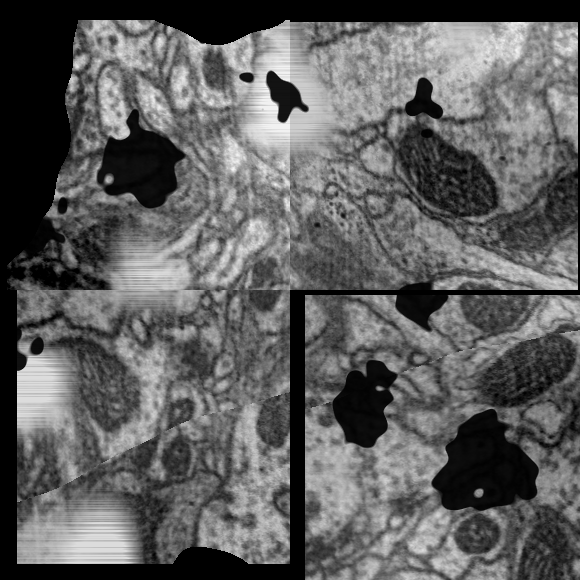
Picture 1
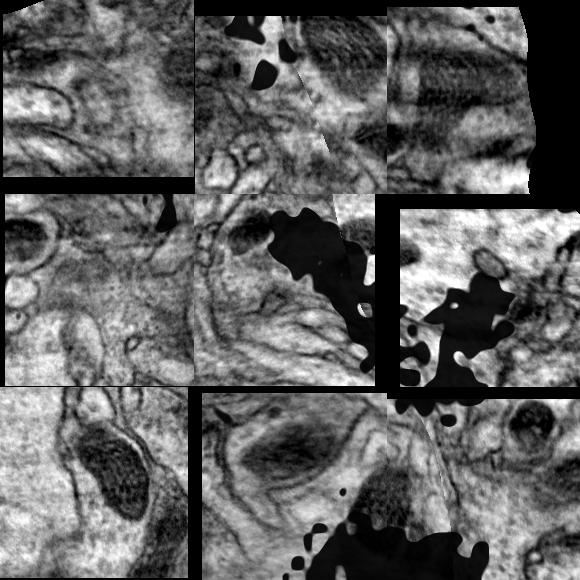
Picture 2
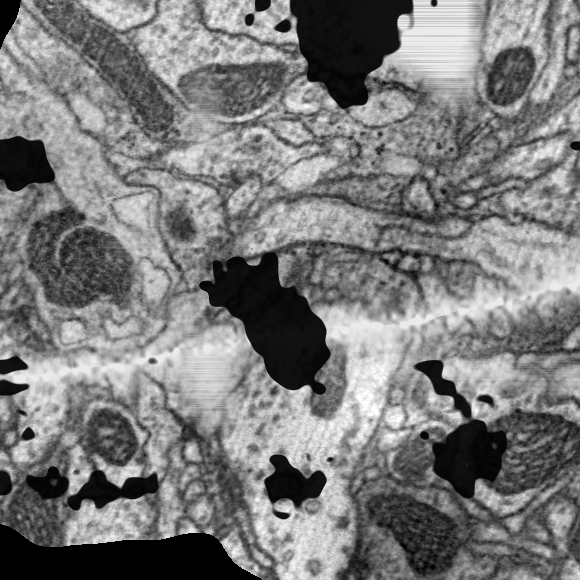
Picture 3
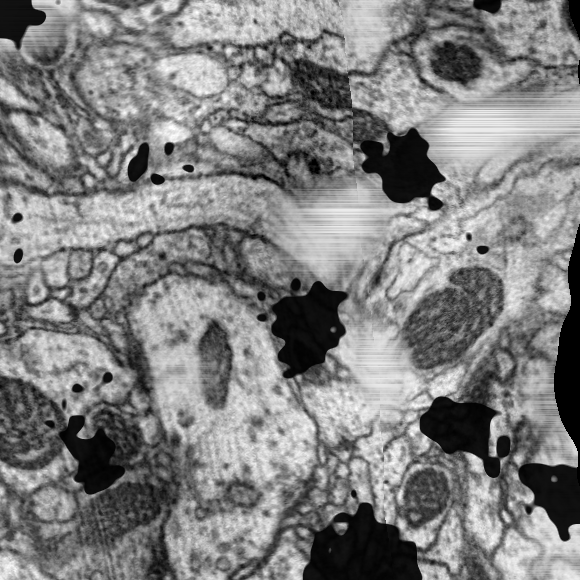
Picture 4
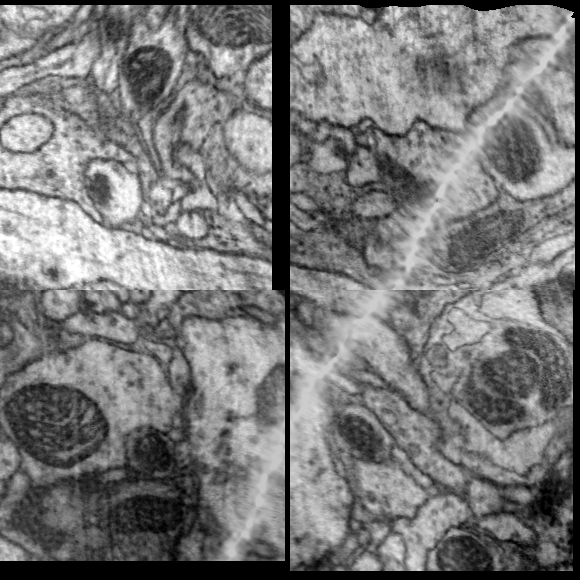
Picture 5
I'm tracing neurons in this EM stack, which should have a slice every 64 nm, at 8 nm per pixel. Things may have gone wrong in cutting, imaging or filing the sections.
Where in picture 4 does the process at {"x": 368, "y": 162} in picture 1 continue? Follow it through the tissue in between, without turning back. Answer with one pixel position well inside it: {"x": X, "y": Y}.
{"x": 279, "y": 82}

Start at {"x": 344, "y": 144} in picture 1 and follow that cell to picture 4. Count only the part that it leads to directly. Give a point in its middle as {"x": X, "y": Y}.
{"x": 233, "y": 56}

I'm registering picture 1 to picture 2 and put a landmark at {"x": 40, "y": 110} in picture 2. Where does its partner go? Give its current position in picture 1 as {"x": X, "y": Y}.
{"x": 121, "y": 114}

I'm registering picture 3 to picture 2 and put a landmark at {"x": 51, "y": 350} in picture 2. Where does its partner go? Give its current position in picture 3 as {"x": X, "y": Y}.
{"x": 390, "y": 71}

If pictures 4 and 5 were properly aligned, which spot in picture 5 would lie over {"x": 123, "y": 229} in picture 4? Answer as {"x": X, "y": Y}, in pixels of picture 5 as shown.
{"x": 177, "y": 285}

